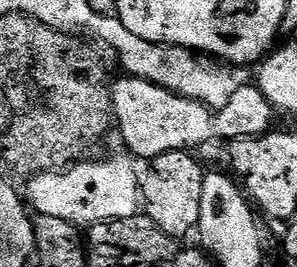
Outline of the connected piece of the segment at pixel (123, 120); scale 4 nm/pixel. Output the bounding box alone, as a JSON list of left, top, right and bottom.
[111,76,275,161]

